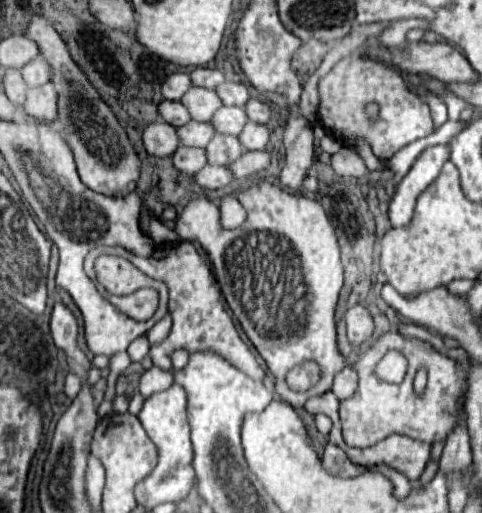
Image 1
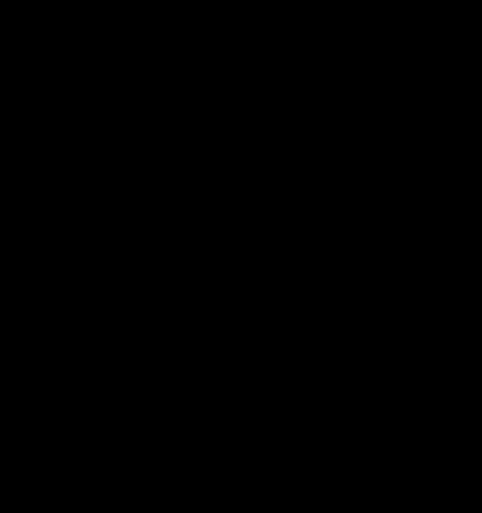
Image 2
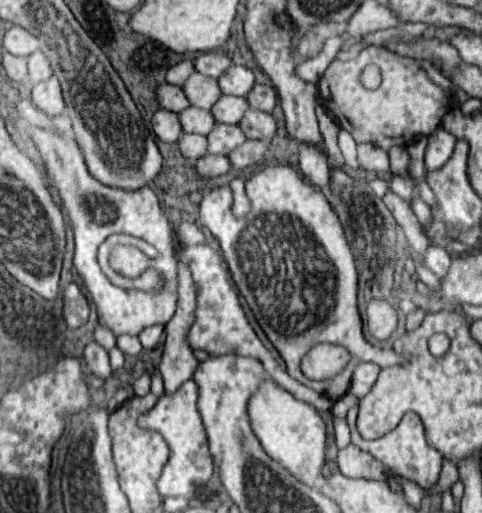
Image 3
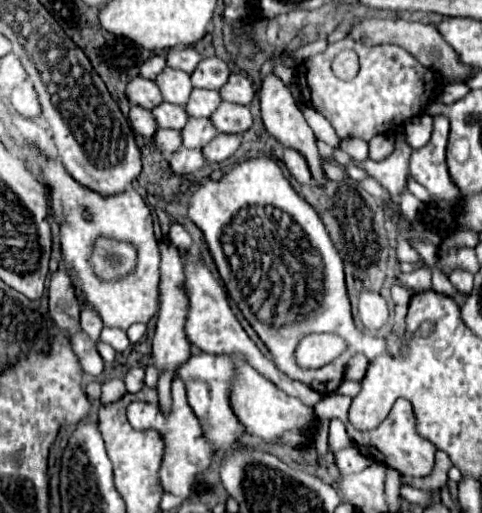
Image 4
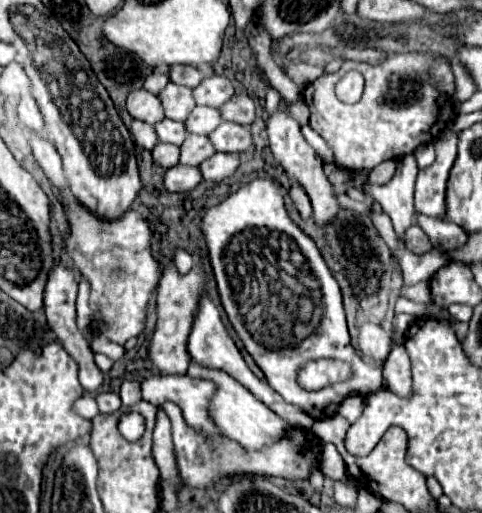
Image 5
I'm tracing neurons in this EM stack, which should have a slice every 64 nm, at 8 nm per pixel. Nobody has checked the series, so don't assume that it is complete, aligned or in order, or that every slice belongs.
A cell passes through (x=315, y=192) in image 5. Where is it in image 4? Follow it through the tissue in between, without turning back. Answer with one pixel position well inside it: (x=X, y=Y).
(x=283, y=118)

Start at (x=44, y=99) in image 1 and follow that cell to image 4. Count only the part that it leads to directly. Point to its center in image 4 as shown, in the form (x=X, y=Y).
(x=25, y=99)

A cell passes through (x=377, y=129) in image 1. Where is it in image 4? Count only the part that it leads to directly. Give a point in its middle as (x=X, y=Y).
(x=389, y=90)

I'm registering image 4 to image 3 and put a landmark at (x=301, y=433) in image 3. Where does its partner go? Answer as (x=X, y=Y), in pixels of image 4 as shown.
(x=293, y=423)

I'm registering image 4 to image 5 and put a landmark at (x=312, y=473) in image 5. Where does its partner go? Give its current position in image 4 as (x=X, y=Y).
(x=322, y=450)

